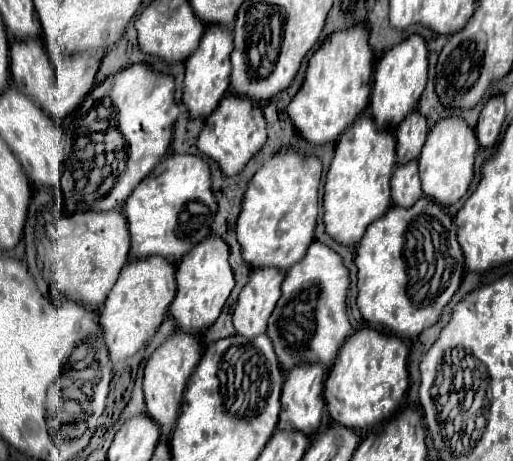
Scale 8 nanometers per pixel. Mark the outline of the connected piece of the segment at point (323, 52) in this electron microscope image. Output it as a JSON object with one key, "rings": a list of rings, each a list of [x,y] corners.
{"rings":[[[350,26],[346,32],[332,34],[310,56],[302,88],[288,106],[298,132],[310,144],[334,142],[358,118],[370,98],[374,74],[374,52],[366,38],[366,26]]]}

